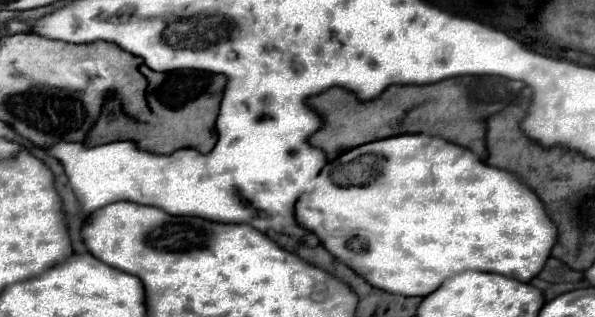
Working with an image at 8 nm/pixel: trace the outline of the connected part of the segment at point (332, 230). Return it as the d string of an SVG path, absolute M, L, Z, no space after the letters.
M400 134L400 136L392 136L392 138L384 138L384 140L376 140L370 144L362 144L356 146L348 152L344 152L342 156L338 156L336 160L328 162L322 172L318 174L318 184L310 194L304 194L304 198L300 198L300 202L296 202L296 222L306 228L308 232L316 234L318 240L322 242L322 246L342 264L346 264L350 270L354 270L358 276L362 276L368 284L394 292L394 294L402 294L402 296L428 296L432 290L436 290L444 280L462 274L466 270L478 270L478 272L496 272L508 278L516 278L520 282L530 282L544 266L544 262L550 256L552 246L556 244L556 226L552 224L552 220L548 218L542 202L538 200L538 196L528 190L528 186L524 186L514 174L488 166L484 164L472 150L462 148L458 144L446 142L438 136L428 136L428 134Z

